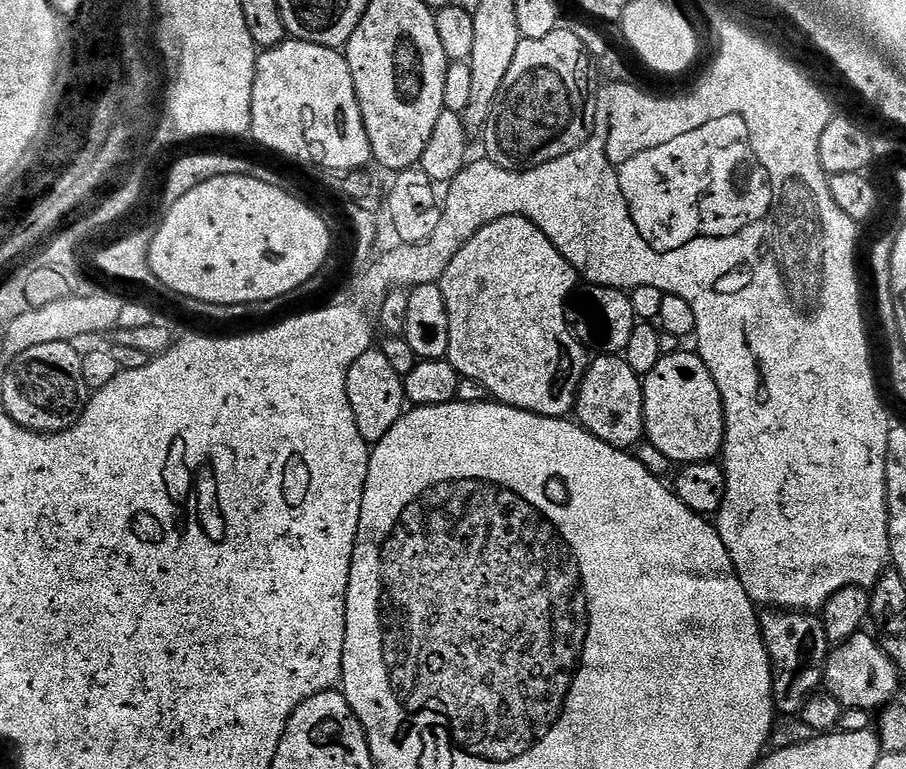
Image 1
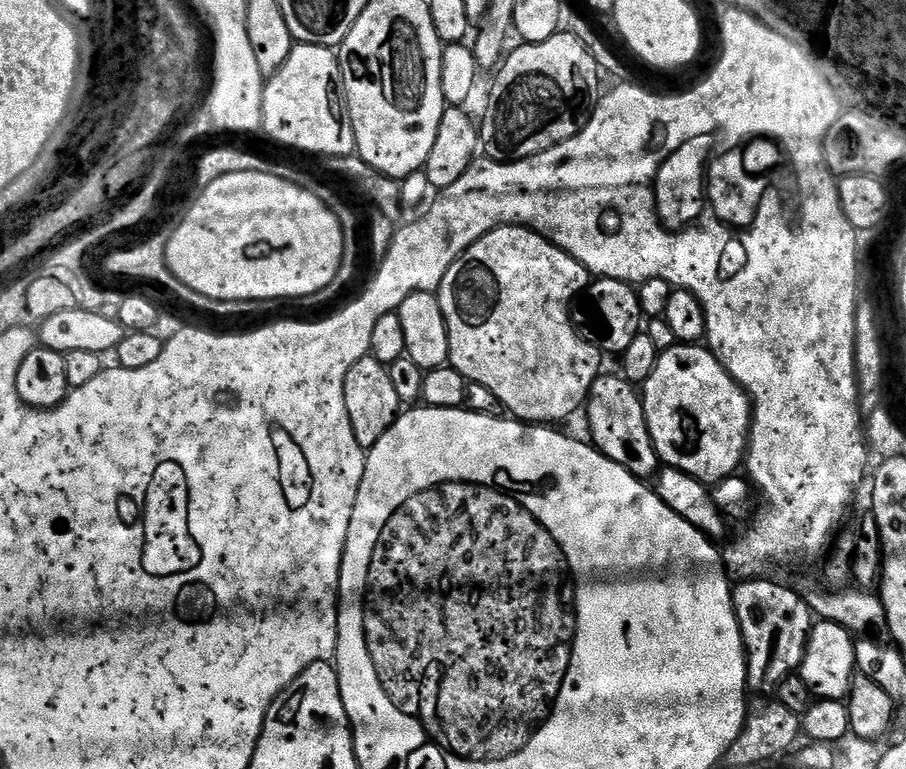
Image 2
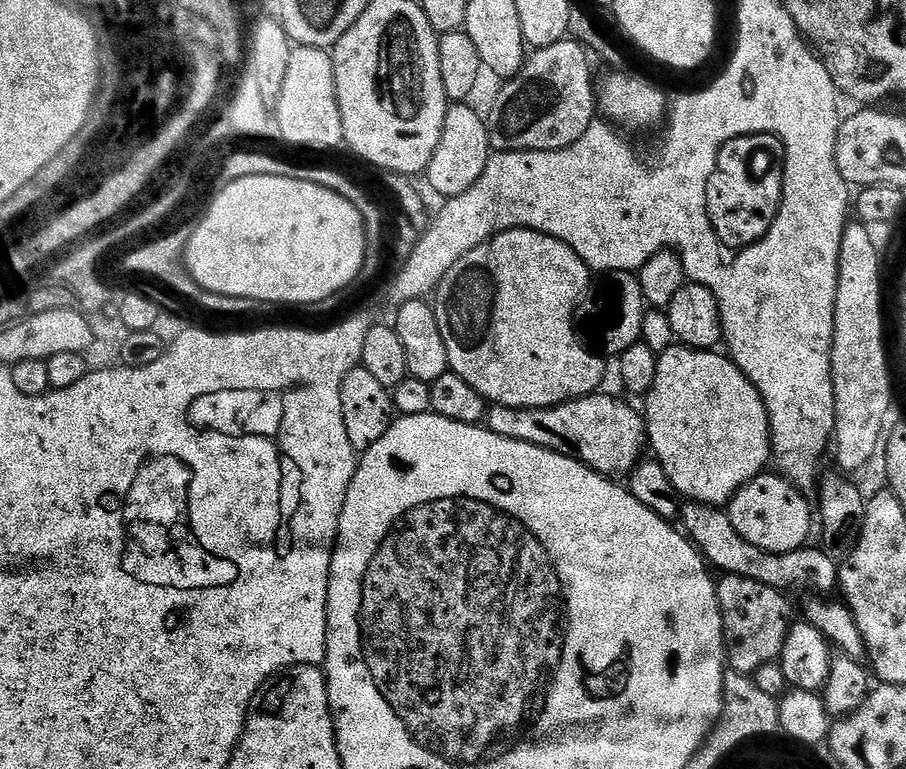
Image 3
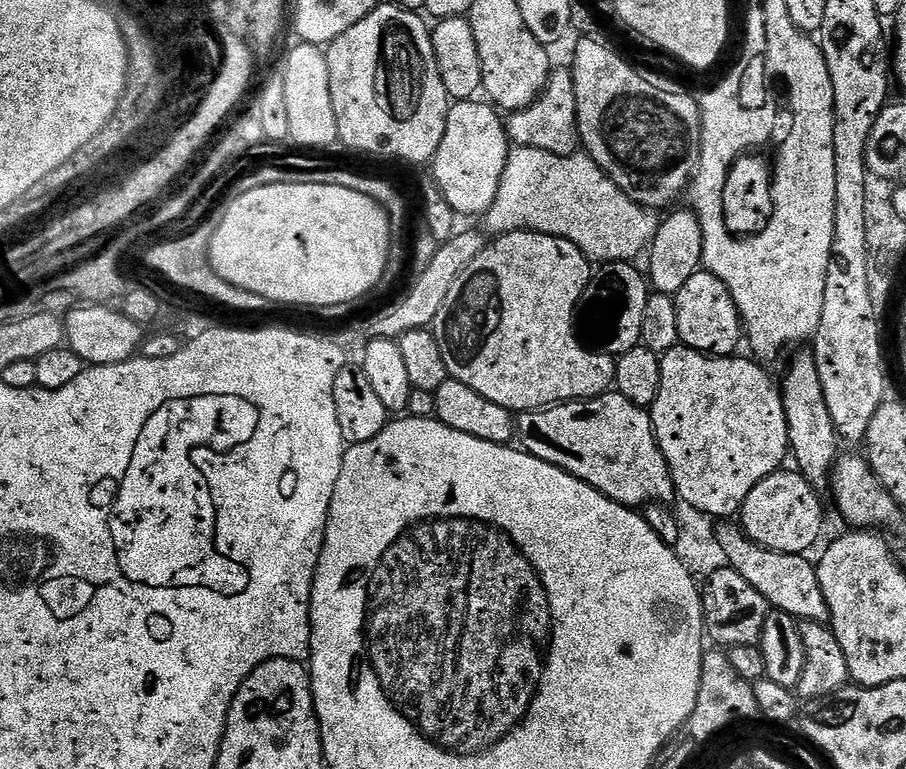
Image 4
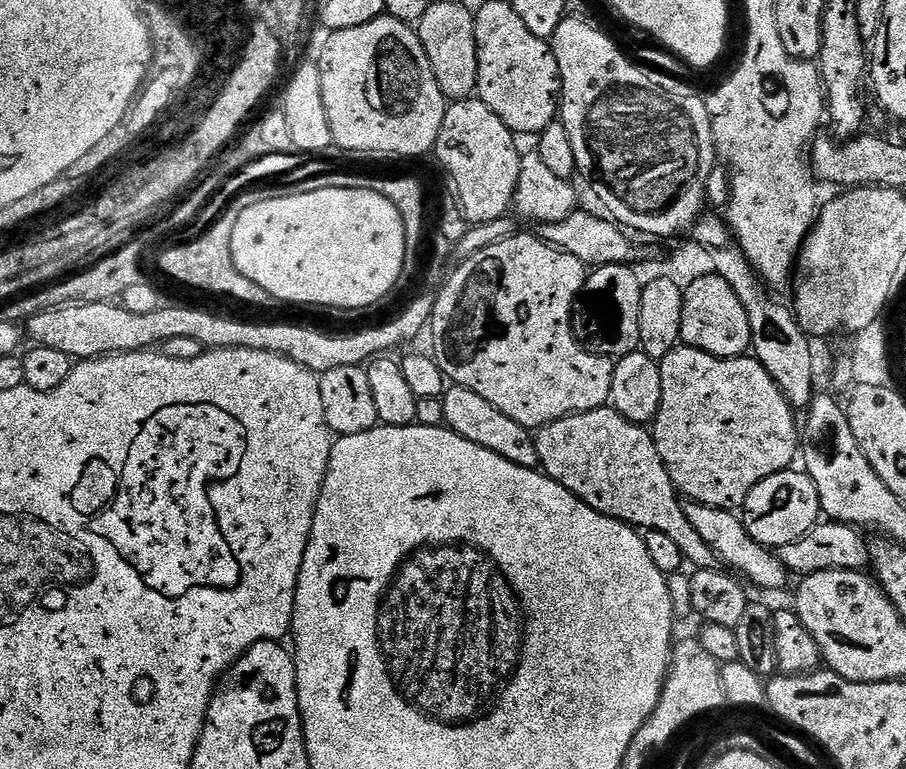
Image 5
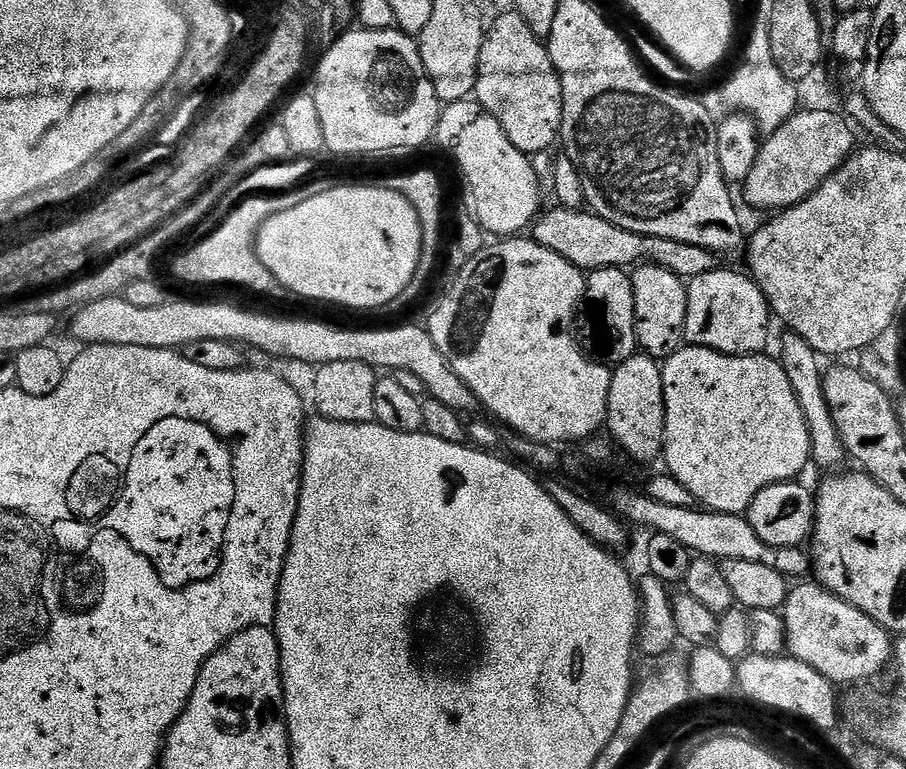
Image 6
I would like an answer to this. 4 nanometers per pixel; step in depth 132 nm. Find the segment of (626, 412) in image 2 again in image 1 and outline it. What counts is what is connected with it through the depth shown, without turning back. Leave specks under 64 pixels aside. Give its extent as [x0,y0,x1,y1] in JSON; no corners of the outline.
[574,355,645,450]

